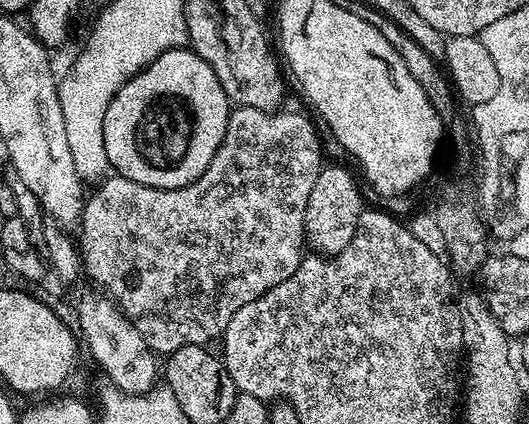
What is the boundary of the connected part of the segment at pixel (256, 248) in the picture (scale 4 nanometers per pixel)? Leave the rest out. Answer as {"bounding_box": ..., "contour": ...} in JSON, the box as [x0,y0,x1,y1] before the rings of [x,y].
{"bounding_box":[78,104,322,354],"contour":[[[242,104],[231,109],[228,118],[228,129],[224,135],[222,146],[210,166],[193,184],[181,188],[155,188],[134,182],[119,174],[112,174],[103,181],[102,187],[86,200],[82,217],[82,231],[78,236],[78,247],[82,261],[82,272],[89,276],[100,288],[105,288],[107,295],[118,305],[121,312],[142,334],[153,353],[168,352],[174,354],[182,350],[182,346],[195,344],[211,345],[211,340],[219,341],[228,329],[230,318],[242,310],[242,306],[252,304],[262,298],[274,286],[286,282],[298,270],[298,266],[306,255],[306,206],[310,202],[310,194],[314,190],[314,182],[318,178],[322,161],[320,161],[320,136],[316,128],[300,112],[284,112],[285,110],[269,110],[255,108],[253,104]]]}

